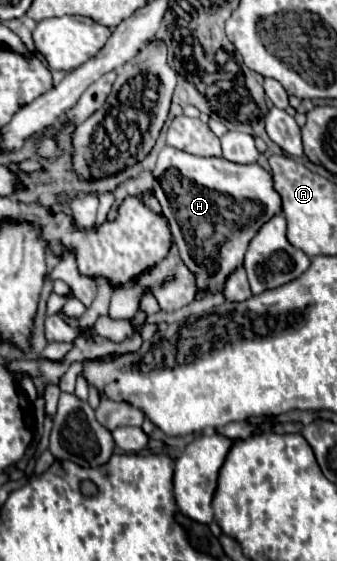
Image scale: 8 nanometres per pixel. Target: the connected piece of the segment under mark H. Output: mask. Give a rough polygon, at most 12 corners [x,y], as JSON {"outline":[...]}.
{"outline":[[159,153],[153,193],[199,289],[281,211],[257,163]]}

